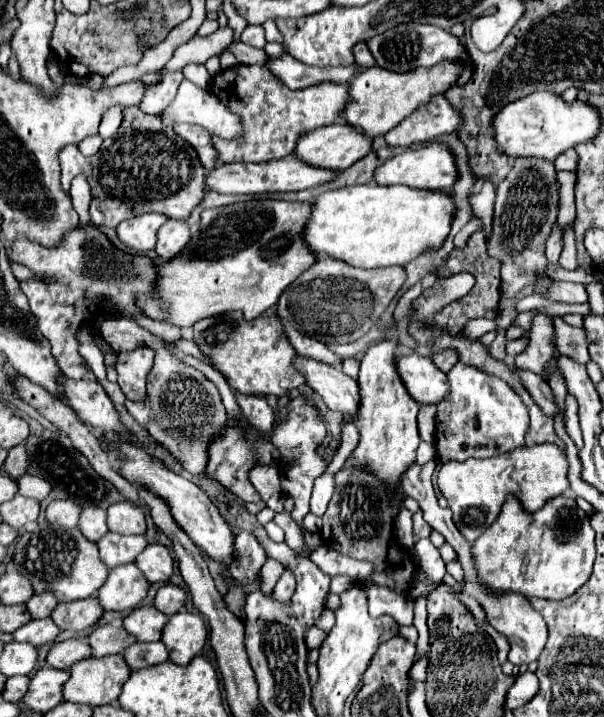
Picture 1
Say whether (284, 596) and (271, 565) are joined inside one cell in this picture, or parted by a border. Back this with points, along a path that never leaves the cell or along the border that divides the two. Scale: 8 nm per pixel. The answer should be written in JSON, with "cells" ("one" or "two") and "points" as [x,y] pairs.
{"cells":"two","points":[[272,594],[274,588],[276,587],[276,584],[278,583],[278,580],[280,579],[280,576],[282,576],[285,570]]}

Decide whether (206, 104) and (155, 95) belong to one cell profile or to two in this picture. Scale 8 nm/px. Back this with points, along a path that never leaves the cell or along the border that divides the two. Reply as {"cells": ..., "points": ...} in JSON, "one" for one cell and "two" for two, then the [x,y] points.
{"cells":"two","points":[[159,115],[176,97],[178,88],[182,80],[185,79]]}

